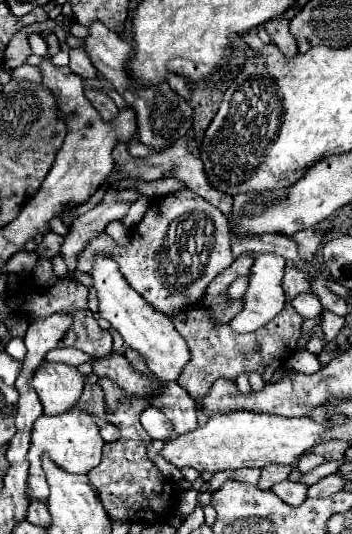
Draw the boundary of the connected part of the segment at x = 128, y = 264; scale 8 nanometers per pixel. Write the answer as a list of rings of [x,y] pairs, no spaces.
[[[175,191],[153,201],[141,223],[129,231],[127,245],[115,243],[107,233],[95,235],[95,239],[79,253],[77,271],[89,275],[95,255],[111,257],[127,283],[155,311],[181,319],[181,315],[185,315],[181,311],[187,311],[197,303],[205,295],[207,285],[233,263],[229,221],[217,207],[193,191]]]

